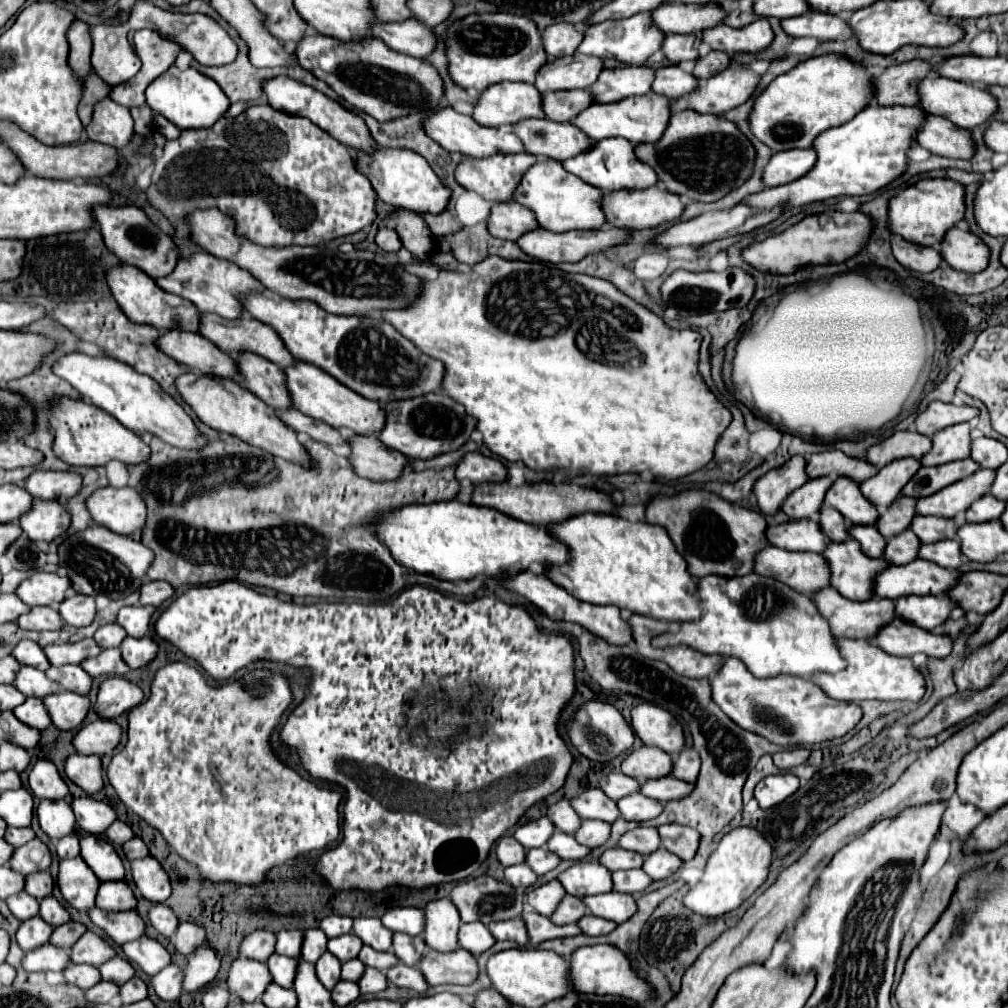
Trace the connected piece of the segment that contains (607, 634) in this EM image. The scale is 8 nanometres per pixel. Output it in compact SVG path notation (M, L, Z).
M523 571L517 573L513 577L507 577L503 581L503 587L507 591L513 591L521 597L525 597L529 603L537 605L541 611L545 611L553 621L569 621L569 623L577 623L581 627L585 627L587 631L593 631L595 635L601 635L601 639L609 641L609 643L621 643L627 645L631 641L631 633L629 627L625 623L625 619L621 619L621 613L615 605L595 605L595 603L585 603L579 601L575 597L571 597L565 589L557 587L555 583L551 583L545 575L537 575L533 571Z

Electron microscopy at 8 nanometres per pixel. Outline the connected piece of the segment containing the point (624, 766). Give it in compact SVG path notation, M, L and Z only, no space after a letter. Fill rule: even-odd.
M643 745L643 747L631 751L621 761L619 769L637 781L643 781L643 779L655 779L655 777L669 775L671 765L673 765L673 759L669 753L661 751L659 747Z

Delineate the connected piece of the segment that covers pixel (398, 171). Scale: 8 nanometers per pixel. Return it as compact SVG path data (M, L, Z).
M373 149L371 153L355 151L355 169L361 171L383 203L391 207L409 209L415 213L441 213L449 201L449 189L441 185L429 163L409 149Z

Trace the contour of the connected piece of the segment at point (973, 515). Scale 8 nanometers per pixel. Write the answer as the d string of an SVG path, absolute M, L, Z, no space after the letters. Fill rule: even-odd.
M983 495L975 503L971 503L971 507L965 511L965 519L973 523L993 521L1003 513L1003 509L1005 509L1005 501L999 501L993 495Z

